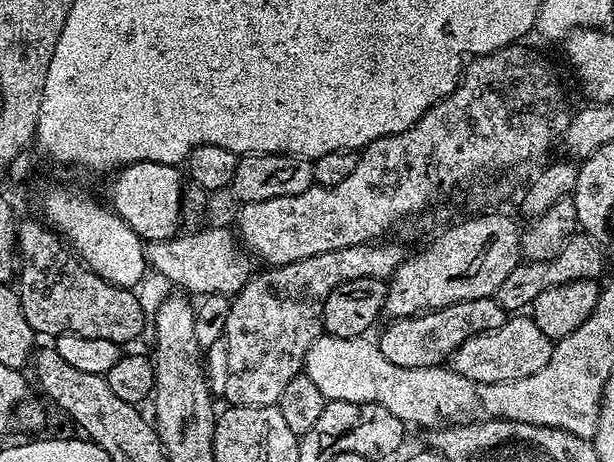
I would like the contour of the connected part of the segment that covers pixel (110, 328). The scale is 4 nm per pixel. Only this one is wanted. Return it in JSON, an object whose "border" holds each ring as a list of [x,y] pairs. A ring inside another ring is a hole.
{"border":[[[22,220],[18,226],[17,255],[20,257],[20,271],[16,276],[16,287],[20,306],[24,306],[24,318],[28,318],[28,326],[36,334],[42,332],[49,338],[57,338],[64,334],[76,334],[80,338],[108,338],[108,342],[116,342],[119,346],[127,346],[142,331],[148,328],[148,312],[142,309],[138,301],[137,291],[121,288],[100,278],[87,268],[73,251],[60,239],[57,232],[49,224],[38,220]]]}

